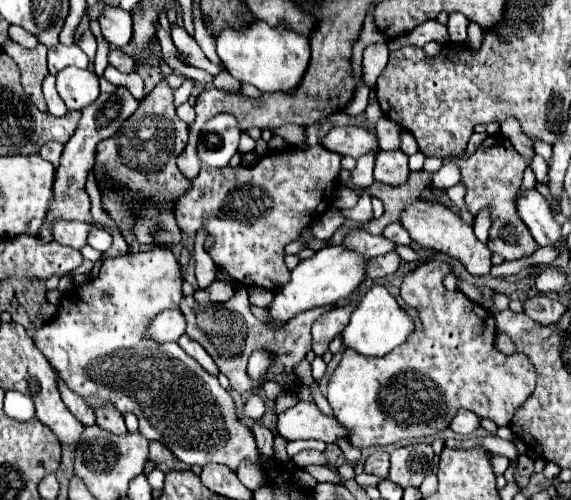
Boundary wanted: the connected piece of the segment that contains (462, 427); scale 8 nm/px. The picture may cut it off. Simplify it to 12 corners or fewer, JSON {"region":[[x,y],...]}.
{"region":[[458,410],[450,422],[456,434],[472,434],[480,418],[470,410]]}

